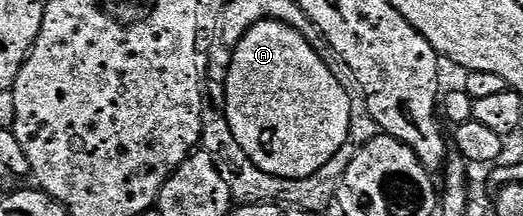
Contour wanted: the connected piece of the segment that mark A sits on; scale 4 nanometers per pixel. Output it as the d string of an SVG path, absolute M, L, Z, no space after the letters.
M277 18L259 19L245 32L231 52L233 61L225 76L223 111L233 136L245 151L254 169L271 177L305 178L315 174L335 150L347 142L351 122L351 102L343 86L335 78L332 67L292 28Z

